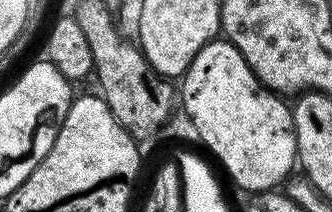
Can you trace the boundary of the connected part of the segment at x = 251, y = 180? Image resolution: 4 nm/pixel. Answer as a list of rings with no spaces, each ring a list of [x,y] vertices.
[[[224,38],[205,44],[180,81],[179,95],[184,113],[194,120],[200,143],[213,151],[214,158],[243,191],[269,194],[290,179],[289,171],[298,163],[293,108],[261,87],[234,44]]]

